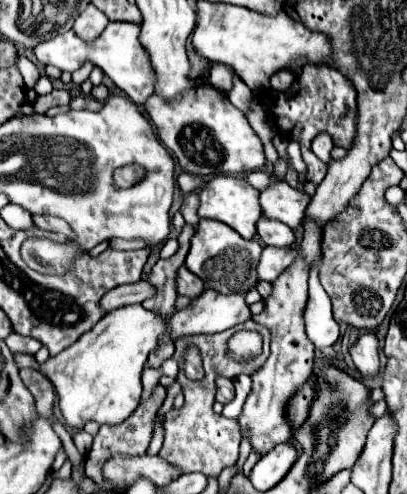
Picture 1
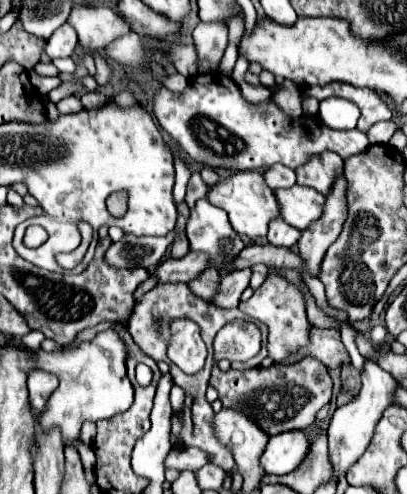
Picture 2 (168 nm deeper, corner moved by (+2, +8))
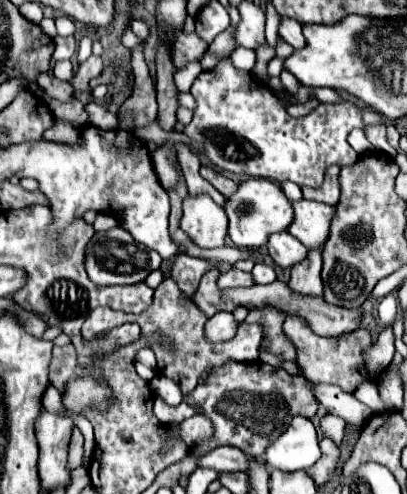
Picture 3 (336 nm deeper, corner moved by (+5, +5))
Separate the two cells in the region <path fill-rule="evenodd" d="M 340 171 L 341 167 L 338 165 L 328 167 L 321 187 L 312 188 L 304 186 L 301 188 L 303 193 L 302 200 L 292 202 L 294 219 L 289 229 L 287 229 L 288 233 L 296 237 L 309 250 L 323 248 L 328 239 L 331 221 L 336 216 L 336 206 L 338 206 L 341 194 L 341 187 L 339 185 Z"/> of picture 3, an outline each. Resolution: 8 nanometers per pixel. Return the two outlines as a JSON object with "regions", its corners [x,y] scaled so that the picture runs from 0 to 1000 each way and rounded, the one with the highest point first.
{"regions":[[[[830,334],[806,338],[789,379],[767,381],[747,377],[740,381],[744,401],[764,407],[784,407],[826,421],[838,393],[838,379],[833,374],[835,346],[838,338]]],[[[742,401],[717,409],[722,443],[708,472],[727,480],[759,506],[794,502],[808,478],[813,447],[826,437],[826,421]]]]}

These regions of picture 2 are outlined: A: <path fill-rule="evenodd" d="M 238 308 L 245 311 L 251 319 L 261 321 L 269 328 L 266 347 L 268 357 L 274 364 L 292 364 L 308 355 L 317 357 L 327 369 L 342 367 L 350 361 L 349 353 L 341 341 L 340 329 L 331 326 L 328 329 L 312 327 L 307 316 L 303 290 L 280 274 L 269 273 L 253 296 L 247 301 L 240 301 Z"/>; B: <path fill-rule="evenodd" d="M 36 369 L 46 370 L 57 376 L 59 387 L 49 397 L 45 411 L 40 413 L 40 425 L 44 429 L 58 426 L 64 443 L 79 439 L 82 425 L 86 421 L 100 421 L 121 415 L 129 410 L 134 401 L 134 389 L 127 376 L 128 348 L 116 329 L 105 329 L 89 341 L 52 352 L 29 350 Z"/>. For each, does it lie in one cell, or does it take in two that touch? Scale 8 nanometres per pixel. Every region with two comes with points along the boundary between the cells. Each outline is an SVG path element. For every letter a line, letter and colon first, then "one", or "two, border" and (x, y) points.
A: two, border (311, 326), (308, 343), (295, 354), (286, 358), (284, 362)
B: one

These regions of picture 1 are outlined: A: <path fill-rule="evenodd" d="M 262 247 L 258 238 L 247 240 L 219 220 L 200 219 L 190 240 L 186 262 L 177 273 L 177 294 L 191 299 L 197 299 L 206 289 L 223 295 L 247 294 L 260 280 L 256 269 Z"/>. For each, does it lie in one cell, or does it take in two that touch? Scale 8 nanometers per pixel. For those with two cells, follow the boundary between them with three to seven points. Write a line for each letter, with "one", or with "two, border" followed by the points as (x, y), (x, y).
A: two, border (184, 265), (203, 282), (206, 288)

